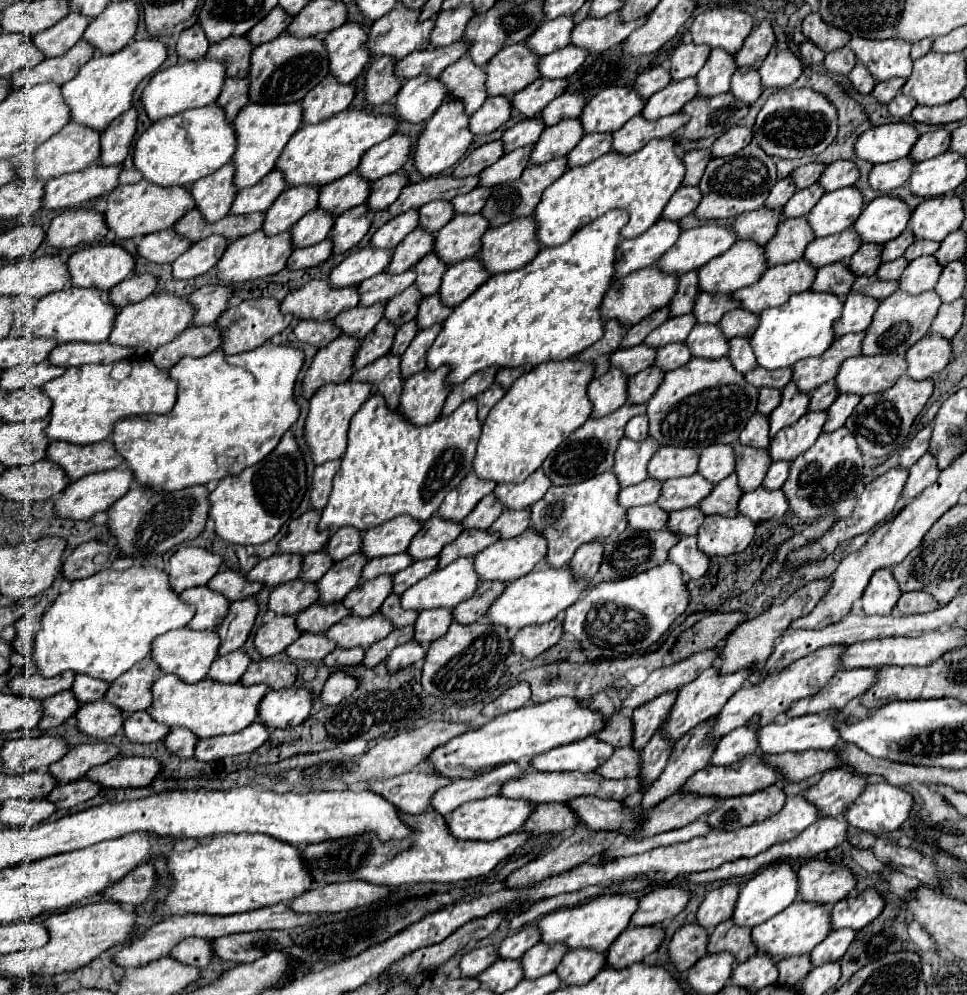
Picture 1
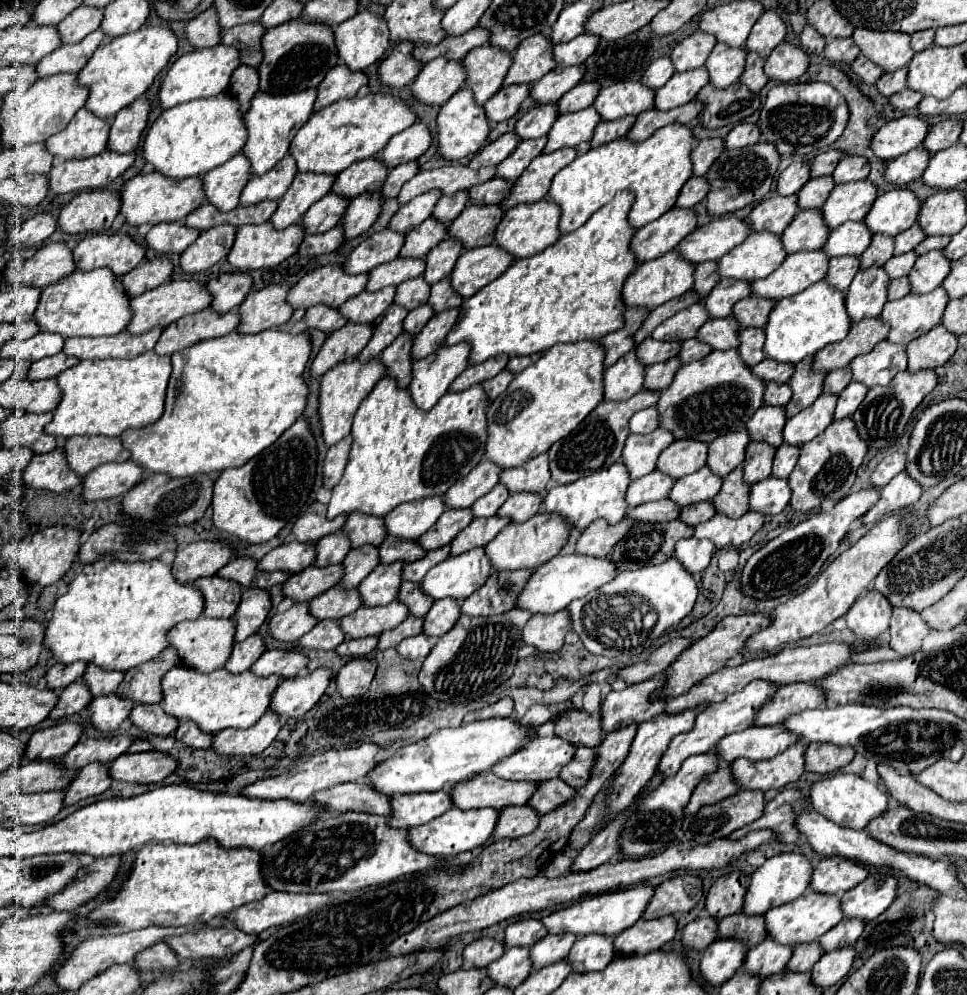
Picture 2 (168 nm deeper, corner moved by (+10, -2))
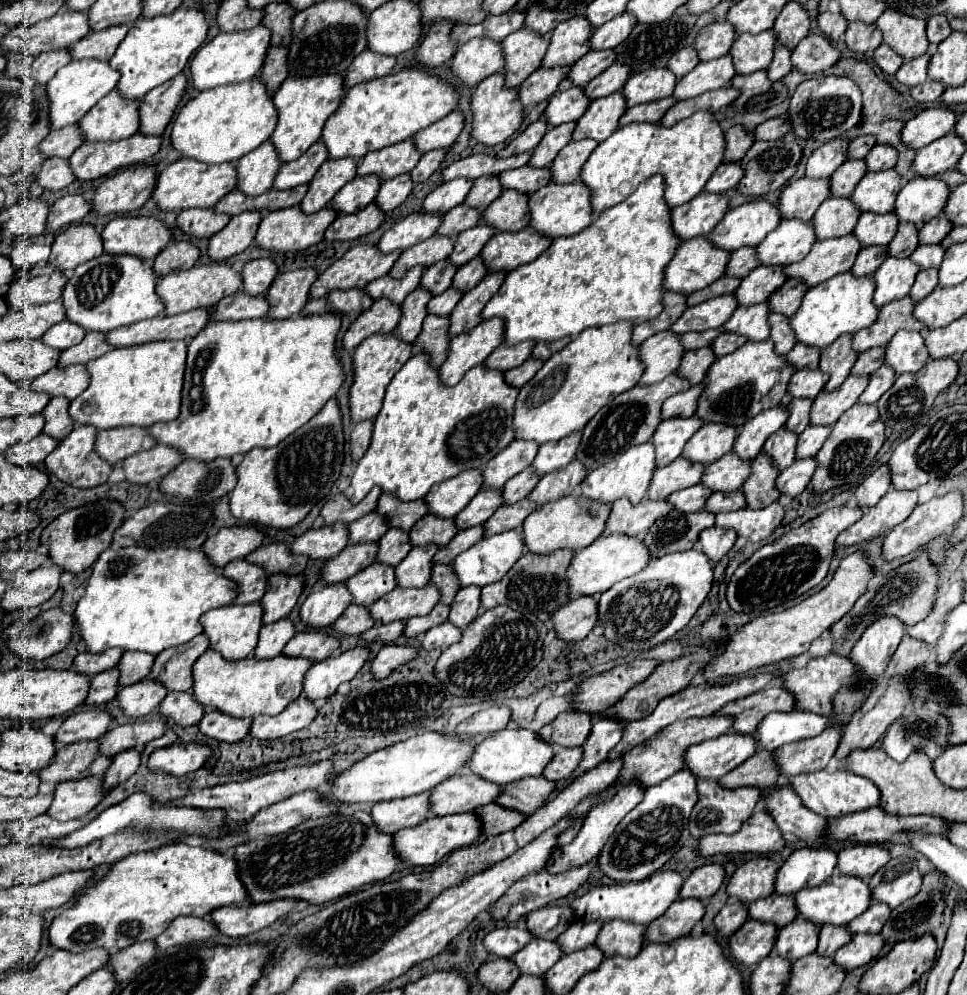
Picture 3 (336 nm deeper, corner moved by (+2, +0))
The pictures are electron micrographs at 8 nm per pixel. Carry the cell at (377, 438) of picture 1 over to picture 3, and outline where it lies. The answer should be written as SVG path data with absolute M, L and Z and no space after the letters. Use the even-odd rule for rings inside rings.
M426 353L412 355L412 357L408 359L408 363L394 375L392 383L390 383L388 389L386 389L384 405L382 405L378 417L374 419L372 443L370 443L366 455L358 461L358 465L356 465L356 469L354 469L354 477L352 477L352 491L354 491L354 493L352 493L350 501L352 501L352 503L358 503L362 497L366 497L366 493L368 493L374 485L380 485L382 491L396 493L396 497L400 497L402 501L414 501L414 499L422 499L422 497L432 489L432 485L442 483L444 479L450 479L450 477L462 473L464 469L474 469L474 467L476 467L476 469L482 469L482 467L486 467L486 463L488 463L494 455L498 455L498 453L514 439L514 423L512 423L512 417L514 417L514 403L516 403L516 397L518 397L518 389L516 389L516 387L512 389L512 387L504 381L504 373L502 373L502 371L488 369L488 367L484 367L484 365L476 365L476 367L472 367L472 369L462 377L460 383L456 383L454 387L446 387L446 385L440 381L438 369L434 369L434 367L430 365L430 357L428 357Z

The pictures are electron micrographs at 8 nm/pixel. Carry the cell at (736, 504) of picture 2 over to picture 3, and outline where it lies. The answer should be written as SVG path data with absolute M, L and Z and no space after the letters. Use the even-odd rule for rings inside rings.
M760 453L752 461L752 475L742 485L748 507L762 509L762 507L778 501L778 497L780 497L780 491L776 487L778 473L780 473L778 467L774 467L774 461L768 455Z

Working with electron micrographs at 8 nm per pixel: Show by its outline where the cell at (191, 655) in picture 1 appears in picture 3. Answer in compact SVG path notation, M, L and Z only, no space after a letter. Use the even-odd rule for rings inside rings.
M250 603L250 605L226 605L226 607L218 607L214 611L208 611L206 615L202 615L202 625L204 625L204 633L210 637L210 649L218 651L224 655L224 659L228 661L238 661L248 657L256 643L258 643L258 635L262 629L262 615L264 609L260 603Z

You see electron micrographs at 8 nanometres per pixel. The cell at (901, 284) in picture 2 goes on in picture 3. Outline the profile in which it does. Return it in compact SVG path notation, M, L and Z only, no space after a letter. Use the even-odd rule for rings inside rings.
M922 269L916 277L912 291L910 291L910 297L920 301L926 295L930 295L936 289L936 285L938 285L938 269Z

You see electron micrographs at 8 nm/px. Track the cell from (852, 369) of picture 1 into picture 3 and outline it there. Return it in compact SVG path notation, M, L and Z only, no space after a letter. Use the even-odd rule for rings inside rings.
M898 331L886 349L886 365L894 367L898 375L920 371L928 359L924 337L916 331Z

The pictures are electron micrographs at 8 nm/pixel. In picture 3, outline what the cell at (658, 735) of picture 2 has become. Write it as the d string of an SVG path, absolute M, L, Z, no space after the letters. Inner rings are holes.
M632 783L632 785L626 785L622 789L616 791L616 795L608 801L608 803L602 803L602 805L596 805L590 815L586 817L586 823L580 827L578 835L574 837L574 843L568 843L566 847L560 847L552 859L548 861L546 865L546 871L548 873L566 873L570 867L582 867L586 863L590 863L594 857L598 857L600 849L604 847L606 839L610 837L610 833L614 831L614 827L620 823L622 817L626 817L640 801L642 801L642 795L644 795L644 789L638 785L638 783Z

